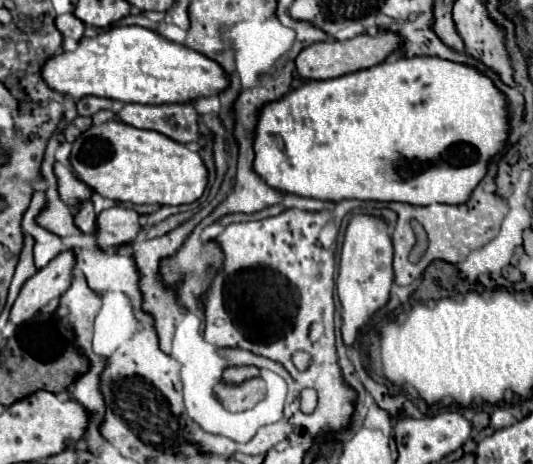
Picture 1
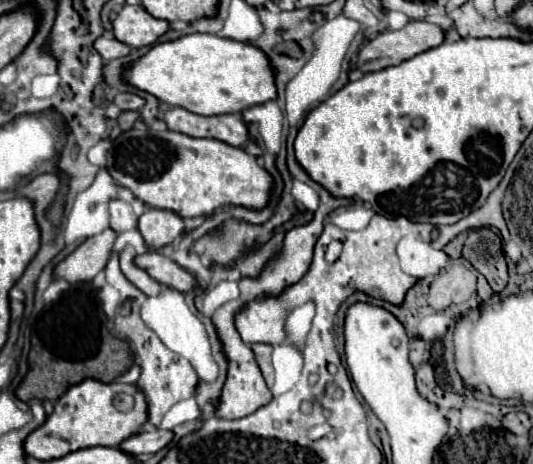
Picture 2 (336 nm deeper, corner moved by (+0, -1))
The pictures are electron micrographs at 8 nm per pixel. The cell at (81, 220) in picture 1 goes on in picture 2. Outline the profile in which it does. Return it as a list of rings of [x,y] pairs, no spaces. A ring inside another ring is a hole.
[[[148,251],[146,255],[136,257],[136,265],[142,267],[144,271],[148,271],[148,275],[154,277],[156,281],[160,281],[162,285],[172,287],[180,293],[188,293],[196,287],[194,275],[190,275],[178,263],[174,263],[172,259],[164,257],[158,251]]]

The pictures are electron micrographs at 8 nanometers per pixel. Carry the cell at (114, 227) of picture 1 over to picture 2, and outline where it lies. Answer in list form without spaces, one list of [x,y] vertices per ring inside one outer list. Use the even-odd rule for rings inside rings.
[[[148,209],[138,221],[138,229],[148,247],[162,249],[184,233],[184,219],[174,211]]]

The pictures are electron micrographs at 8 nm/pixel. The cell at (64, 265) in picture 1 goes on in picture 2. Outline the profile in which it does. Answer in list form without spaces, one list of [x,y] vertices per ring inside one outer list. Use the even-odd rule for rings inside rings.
[[[104,229],[102,233],[86,239],[72,255],[66,257],[66,261],[62,261],[54,269],[54,275],[58,279],[64,277],[70,283],[94,279],[106,267],[112,255],[114,241],[116,241],[114,229]]]

